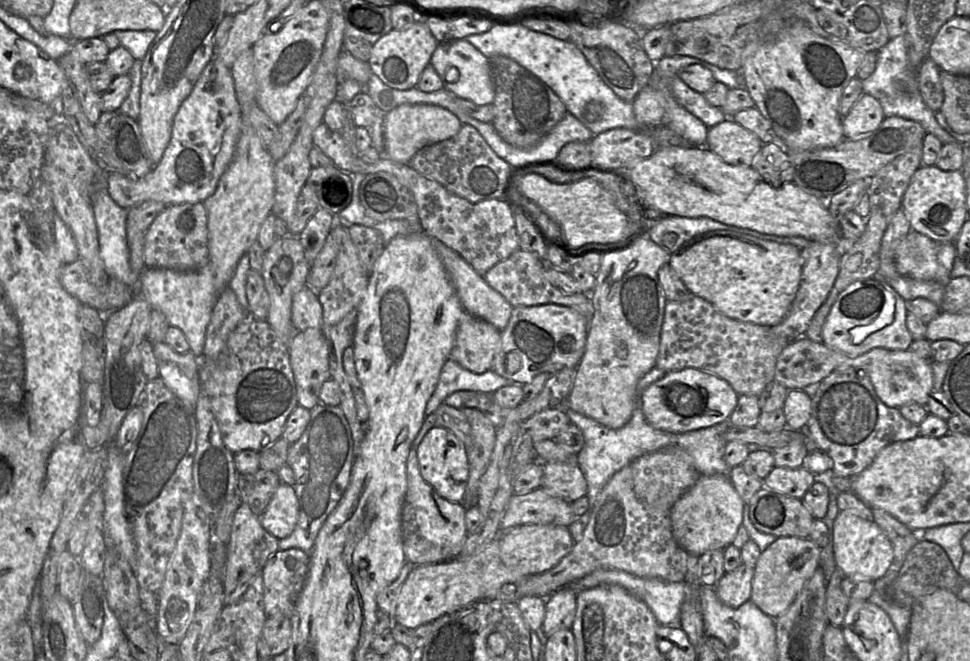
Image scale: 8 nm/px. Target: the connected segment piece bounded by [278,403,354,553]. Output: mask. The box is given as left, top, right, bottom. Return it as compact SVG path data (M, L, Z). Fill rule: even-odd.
M317 404L310 410L310 420L302 436L290 445L286 464L291 468L295 483L292 486L299 505L298 520L290 536L278 540L278 549L285 551L292 548L310 553L315 539L327 517L336 508L349 484L350 474L354 463L353 440L351 430L340 406L332 407Z

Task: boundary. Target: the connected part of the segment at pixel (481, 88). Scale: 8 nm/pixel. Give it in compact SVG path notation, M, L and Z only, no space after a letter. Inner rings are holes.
M466 39L439 43L432 54L430 65L441 77L444 88L455 96L477 105L493 103L495 86L490 72L490 60Z

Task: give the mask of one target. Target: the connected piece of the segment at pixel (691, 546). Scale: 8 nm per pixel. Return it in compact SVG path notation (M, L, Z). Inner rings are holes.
M701 475L671 509L671 528L676 543L695 557L710 550L724 550L732 545L742 526L744 505L729 476Z

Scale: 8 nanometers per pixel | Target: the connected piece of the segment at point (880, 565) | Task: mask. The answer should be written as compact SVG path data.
M845 510L840 511L833 522L831 544L837 568L843 576L876 581L884 577L893 564L893 546L878 524Z

